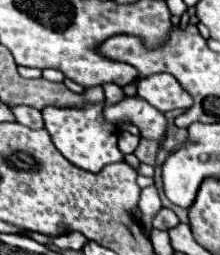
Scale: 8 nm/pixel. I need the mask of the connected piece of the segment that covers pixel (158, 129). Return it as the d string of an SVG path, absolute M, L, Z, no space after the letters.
M124 96L116 104L104 104L104 120L110 124L134 124L140 136L160 140L166 134L164 114L140 96Z

